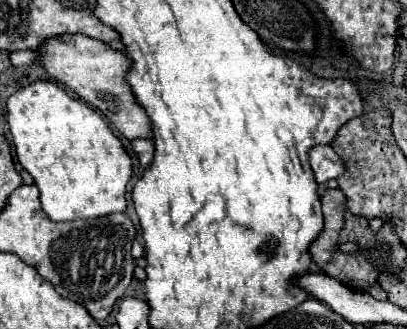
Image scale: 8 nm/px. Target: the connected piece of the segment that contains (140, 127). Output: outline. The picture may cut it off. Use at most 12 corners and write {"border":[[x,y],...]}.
{"border":[[85,35],[41,43],[35,63],[127,139],[151,123],[125,53]]}

